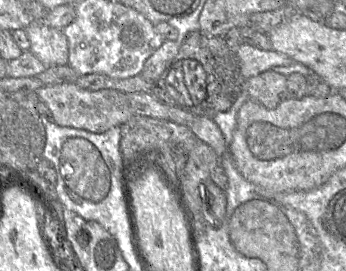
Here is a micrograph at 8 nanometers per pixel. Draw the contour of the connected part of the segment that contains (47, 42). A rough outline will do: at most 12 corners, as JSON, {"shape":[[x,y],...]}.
{"shape":[[33,20],[29,51],[46,67],[68,64],[63,29]]}

